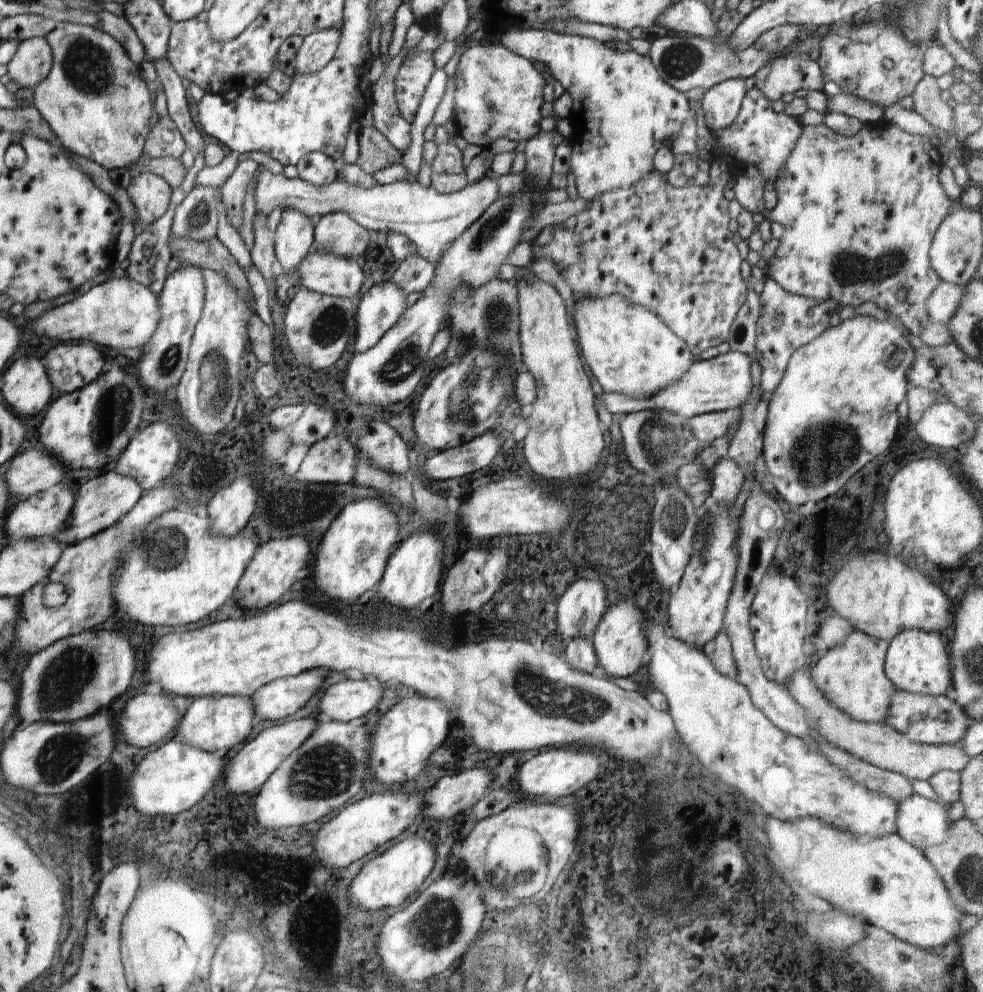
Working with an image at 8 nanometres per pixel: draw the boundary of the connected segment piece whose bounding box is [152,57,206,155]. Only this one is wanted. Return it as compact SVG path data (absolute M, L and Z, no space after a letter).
M167 57L162 58L162 60L152 60L152 64L162 88L164 88L165 112L174 122L186 147L192 150L192 154L200 154L206 146L204 143L206 138L202 138L200 130L196 128L192 121L186 99L186 88L182 85L180 76L172 68L172 64L170 64Z

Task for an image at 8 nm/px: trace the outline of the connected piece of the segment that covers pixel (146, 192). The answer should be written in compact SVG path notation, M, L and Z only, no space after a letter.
M151 173L140 174L132 177L126 192L134 202L143 226L152 225L160 216L169 214L173 189L164 178Z

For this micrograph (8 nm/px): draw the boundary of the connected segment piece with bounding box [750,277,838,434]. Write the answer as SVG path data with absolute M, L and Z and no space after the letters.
M766 278L764 282L764 290L759 294L760 298L760 318L756 322L756 355L752 358L756 378L753 390L756 390L760 396L756 412L754 412L754 424L760 430L760 434L764 432L766 426L766 418L768 418L768 406L770 398L774 394L774 390L778 387L779 382L786 372L788 360L792 358L792 354L815 340L822 332L830 327L830 319L835 312L838 312L836 300L826 300L824 302L816 302L812 298L792 294L786 292L782 286L770 278Z

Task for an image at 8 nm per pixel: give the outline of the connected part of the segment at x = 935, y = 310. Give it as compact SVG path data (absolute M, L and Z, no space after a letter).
M940 281L933 294L926 300L926 312L929 322L946 324L955 315L963 297L963 288L957 284Z

